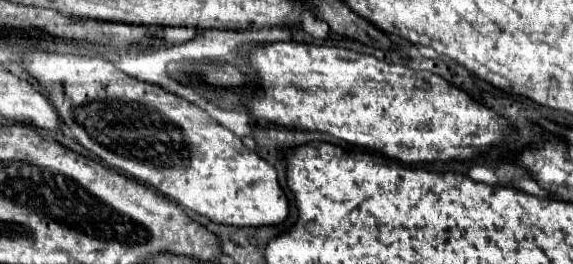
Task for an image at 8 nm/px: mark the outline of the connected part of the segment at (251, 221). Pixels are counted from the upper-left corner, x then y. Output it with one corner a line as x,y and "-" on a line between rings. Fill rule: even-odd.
33,49
31,61
25,69
51,91
51,103
63,123
75,133
77,141
95,153
105,165
127,173
213,223
233,227
267,227
281,225
289,217
289,199
279,185
275,167
263,161
257,151
247,149
231,129
217,123
205,109
171,91
165,91
161,85
137,81
101,57
55,55

